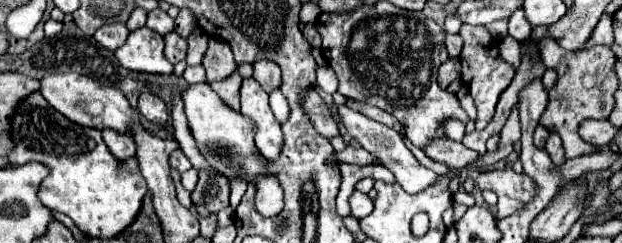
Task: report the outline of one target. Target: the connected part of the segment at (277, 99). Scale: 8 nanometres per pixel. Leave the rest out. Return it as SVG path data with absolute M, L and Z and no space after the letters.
M280 89L270 91L270 95L268 95L268 97L270 97L270 107L272 107L272 113L276 115L276 119L278 119L280 123L284 123L284 121L288 119L288 113L290 113L286 97L280 93Z

